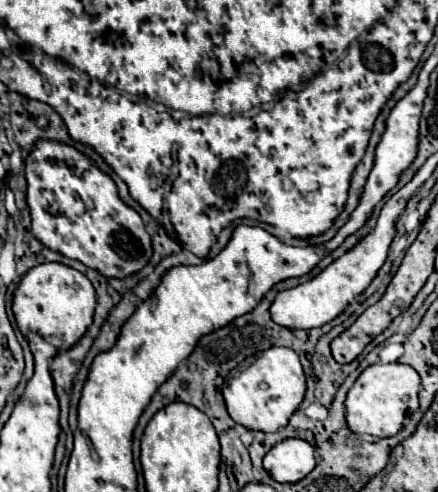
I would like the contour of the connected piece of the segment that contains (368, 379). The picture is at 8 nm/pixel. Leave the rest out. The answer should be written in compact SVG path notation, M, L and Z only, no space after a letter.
M370 365L358 375L356 383L350 387L346 395L346 423L358 435L368 433L376 437L392 437L402 429L404 419L418 409L418 391L420 377L410 365Z

